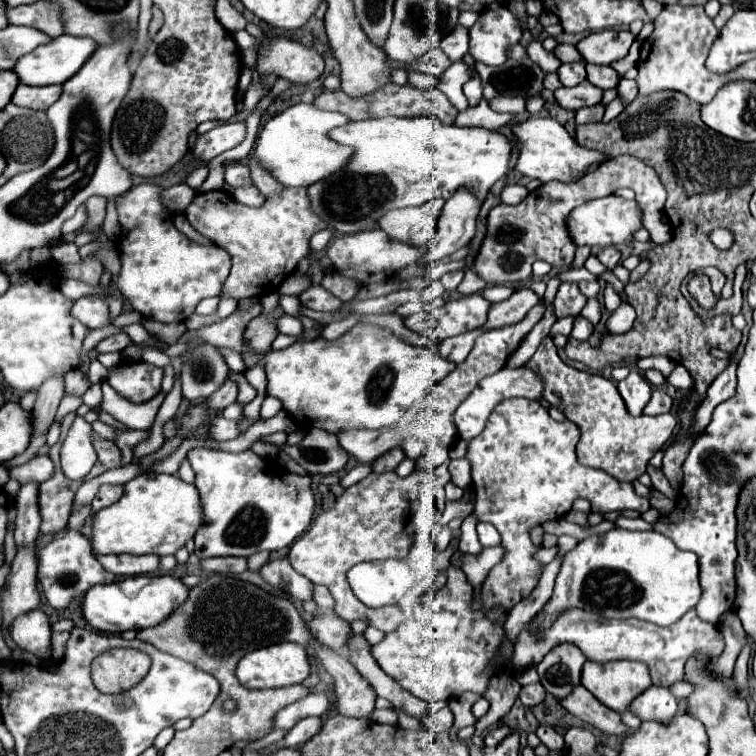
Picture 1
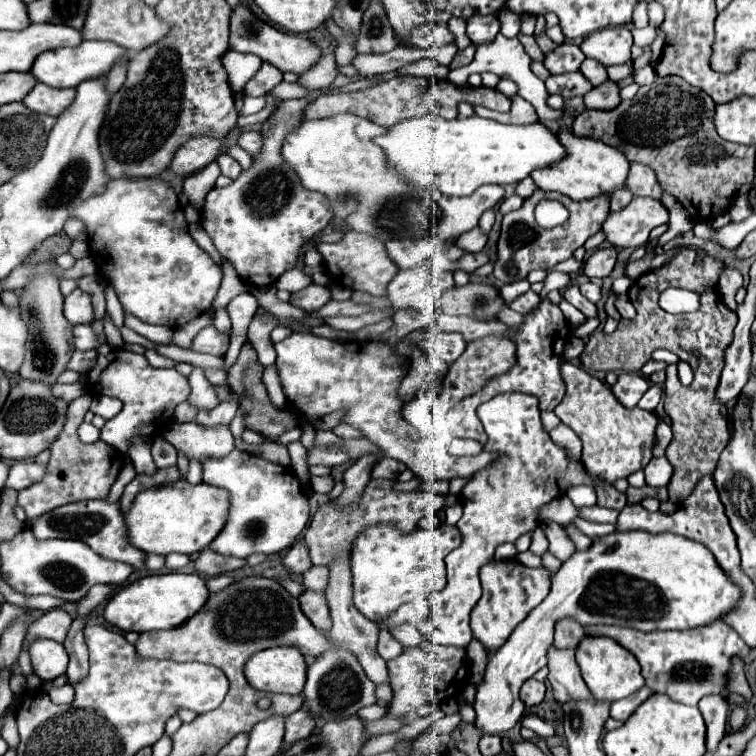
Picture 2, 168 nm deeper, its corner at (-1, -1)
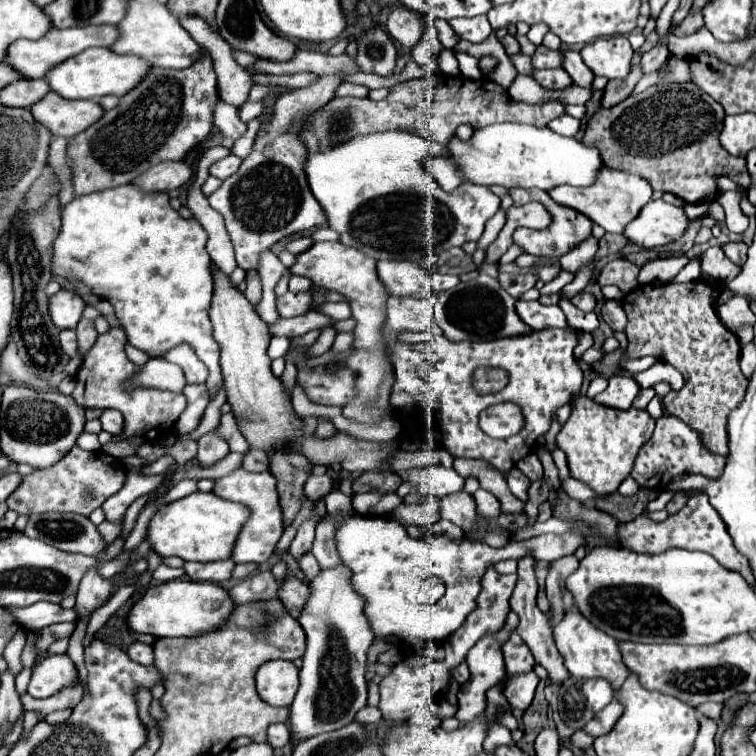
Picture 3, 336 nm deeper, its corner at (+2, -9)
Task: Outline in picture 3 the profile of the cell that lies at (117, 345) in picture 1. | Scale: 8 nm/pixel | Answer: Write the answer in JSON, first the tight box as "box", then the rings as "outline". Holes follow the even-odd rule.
{"box":[60,330,78,358],"outline":[[[60,330],[60,344],[62,344],[62,350],[70,358],[76,358],[76,354],[78,354],[78,340],[76,340],[76,332],[74,330]]]}

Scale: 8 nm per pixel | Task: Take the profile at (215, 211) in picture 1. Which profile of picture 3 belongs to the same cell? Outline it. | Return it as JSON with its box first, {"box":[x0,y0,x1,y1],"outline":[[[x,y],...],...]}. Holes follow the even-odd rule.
{"box":[208,76,344,272],"outline":[[[322,76],[306,88],[296,88],[294,92],[280,96],[268,122],[262,124],[262,132],[256,136],[252,152],[244,158],[240,170],[232,174],[232,178],[226,178],[222,186],[208,196],[210,206],[224,216],[226,230],[234,244],[236,262],[246,272],[258,270],[260,256],[282,238],[320,228],[328,220],[322,206],[308,190],[304,174],[304,152],[308,150],[300,138],[300,130],[310,114],[334,98],[334,90],[342,78],[344,76]]]}

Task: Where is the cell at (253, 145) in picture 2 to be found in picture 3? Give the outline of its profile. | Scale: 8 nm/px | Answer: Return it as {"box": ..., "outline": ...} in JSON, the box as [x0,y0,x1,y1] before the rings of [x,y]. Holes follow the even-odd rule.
{"box":[214,100,246,142],"outline":[[[222,100],[216,104],[216,110],[214,110],[214,124],[220,128],[220,132],[230,138],[232,142],[236,142],[238,138],[244,136],[246,132],[246,124],[240,120],[238,116],[238,110],[234,106],[228,106],[224,104]]]}

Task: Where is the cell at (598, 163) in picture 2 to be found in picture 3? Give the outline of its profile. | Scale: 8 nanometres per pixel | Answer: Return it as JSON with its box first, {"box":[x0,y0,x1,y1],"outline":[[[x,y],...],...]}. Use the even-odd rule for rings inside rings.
{"box":[548,166,652,234],"outline":[[[602,166],[598,170],[596,182],[592,186],[576,188],[576,186],[562,184],[562,186],[548,190],[548,194],[554,202],[586,214],[592,222],[600,224],[606,232],[614,232],[614,234],[622,234],[624,226],[628,222],[632,222],[632,218],[636,218],[636,214],[642,210],[642,206],[646,202],[652,200],[652,188],[648,186],[648,182],[644,178],[622,172],[622,170],[614,170],[608,166]]]}

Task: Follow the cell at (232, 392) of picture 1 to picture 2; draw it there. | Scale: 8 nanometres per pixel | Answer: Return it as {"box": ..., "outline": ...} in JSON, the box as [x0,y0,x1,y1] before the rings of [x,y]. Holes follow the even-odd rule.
{"box":[195,402,239,426],"outline":[[[221,402],[215,410],[199,412],[195,422],[201,426],[229,426],[237,414],[237,408],[239,408],[237,402]]]}

